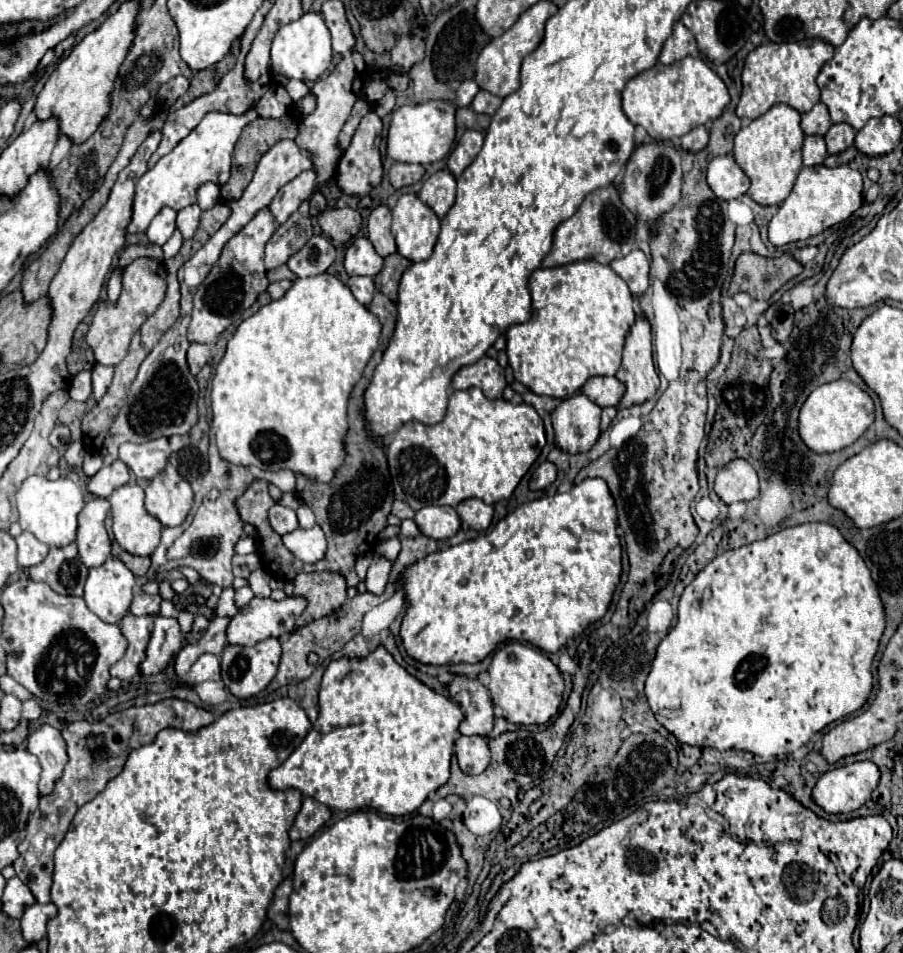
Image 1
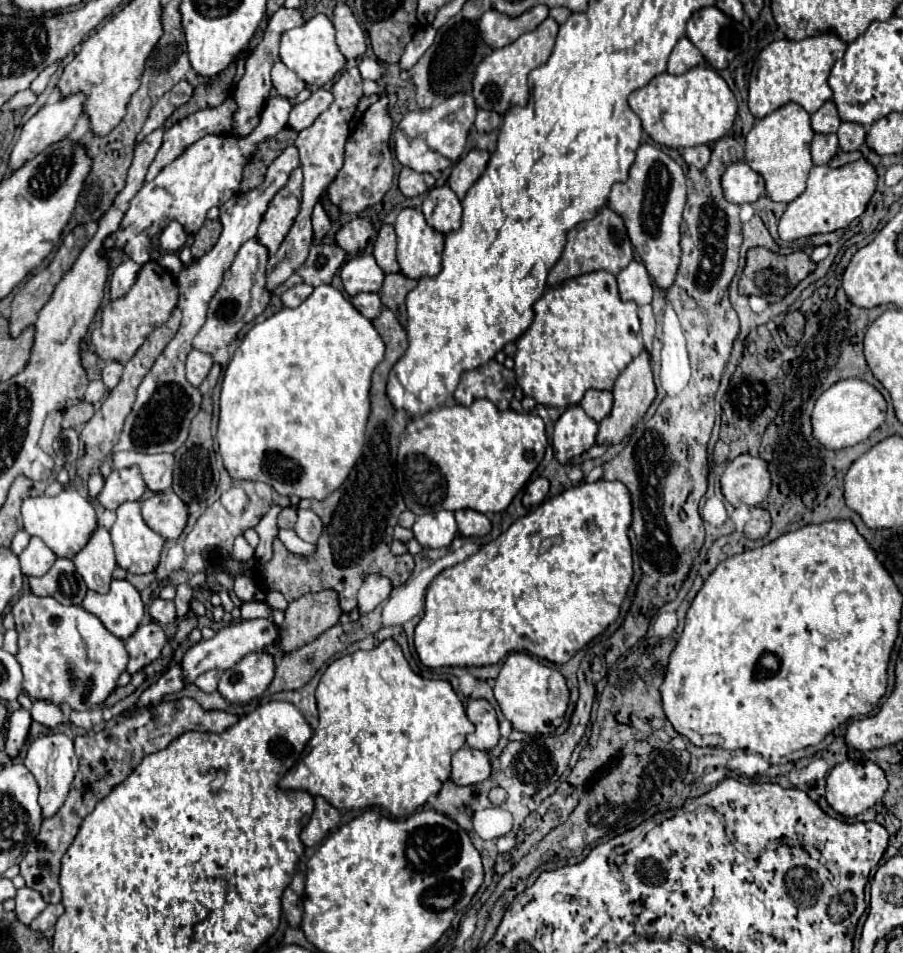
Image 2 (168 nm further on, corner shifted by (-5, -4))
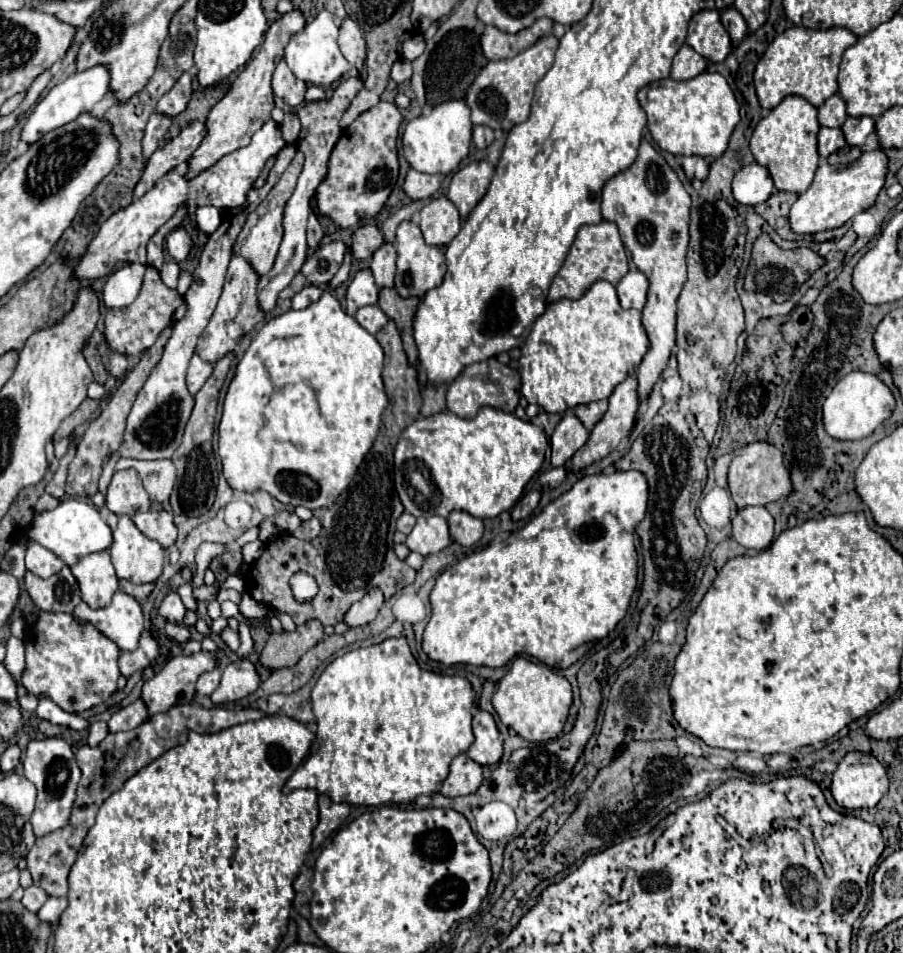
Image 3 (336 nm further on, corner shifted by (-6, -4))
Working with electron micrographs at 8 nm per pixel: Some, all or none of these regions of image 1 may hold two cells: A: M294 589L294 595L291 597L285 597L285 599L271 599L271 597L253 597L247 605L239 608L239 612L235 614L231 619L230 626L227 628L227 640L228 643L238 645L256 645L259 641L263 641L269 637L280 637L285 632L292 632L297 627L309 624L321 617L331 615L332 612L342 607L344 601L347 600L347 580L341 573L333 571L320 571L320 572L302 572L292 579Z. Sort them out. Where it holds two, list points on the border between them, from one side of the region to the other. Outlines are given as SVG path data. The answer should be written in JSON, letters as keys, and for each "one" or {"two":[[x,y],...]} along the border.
{"A":{"two":[[293,595],[301,595],[306,600],[306,605],[295,622],[297,626]]}}

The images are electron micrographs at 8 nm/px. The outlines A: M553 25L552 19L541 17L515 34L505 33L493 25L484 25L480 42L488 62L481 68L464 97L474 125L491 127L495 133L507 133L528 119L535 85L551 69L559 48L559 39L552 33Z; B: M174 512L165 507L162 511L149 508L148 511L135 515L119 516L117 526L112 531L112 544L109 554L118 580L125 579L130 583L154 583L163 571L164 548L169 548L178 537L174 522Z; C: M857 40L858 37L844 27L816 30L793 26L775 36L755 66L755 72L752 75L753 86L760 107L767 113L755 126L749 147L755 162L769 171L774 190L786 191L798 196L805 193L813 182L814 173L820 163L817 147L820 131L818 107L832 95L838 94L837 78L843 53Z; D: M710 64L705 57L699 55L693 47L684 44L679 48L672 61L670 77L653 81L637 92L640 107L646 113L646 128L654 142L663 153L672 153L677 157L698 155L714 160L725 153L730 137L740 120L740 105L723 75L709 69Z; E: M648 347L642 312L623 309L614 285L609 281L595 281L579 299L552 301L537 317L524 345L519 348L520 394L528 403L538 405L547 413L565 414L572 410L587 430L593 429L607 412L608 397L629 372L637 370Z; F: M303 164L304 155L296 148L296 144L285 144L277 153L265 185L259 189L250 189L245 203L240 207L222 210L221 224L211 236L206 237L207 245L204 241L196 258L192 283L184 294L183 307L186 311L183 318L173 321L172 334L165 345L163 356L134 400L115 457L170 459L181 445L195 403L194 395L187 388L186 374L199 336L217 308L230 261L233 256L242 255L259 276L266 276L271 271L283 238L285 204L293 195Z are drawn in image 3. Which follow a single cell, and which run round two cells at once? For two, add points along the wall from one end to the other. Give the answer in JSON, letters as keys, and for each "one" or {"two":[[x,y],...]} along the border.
{"A":{"two":[[551,32],[539,36],[531,44],[508,58],[488,60]]},"B":{"two":[[132,515],[134,524],[144,534],[158,541],[164,547]]},"C":{"two":[[817,107],[802,96],[790,94],[785,96],[773,108],[766,111]]},"D":{"two":[[708,69],[691,78],[679,80],[670,76]]},"E":{"two":[[607,400],[600,398],[577,404],[571,409]]},"F":{"two":[[298,150],[265,198],[244,220],[233,243],[232,250],[235,254]]}}

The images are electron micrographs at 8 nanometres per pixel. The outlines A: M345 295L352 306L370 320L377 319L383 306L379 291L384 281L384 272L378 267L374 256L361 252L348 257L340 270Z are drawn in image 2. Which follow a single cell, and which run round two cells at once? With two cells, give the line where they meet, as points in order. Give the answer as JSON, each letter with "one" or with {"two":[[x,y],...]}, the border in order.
{"A":{"two":[[378,294],[375,292],[360,292],[349,298]]}}

